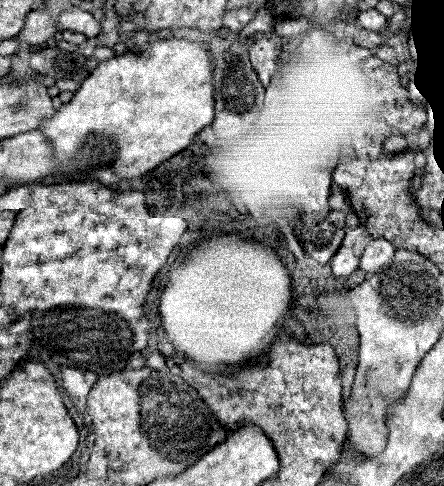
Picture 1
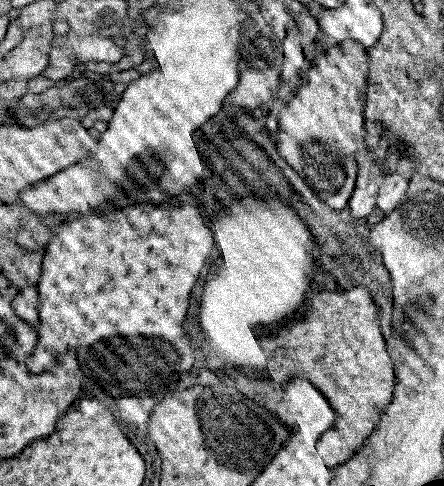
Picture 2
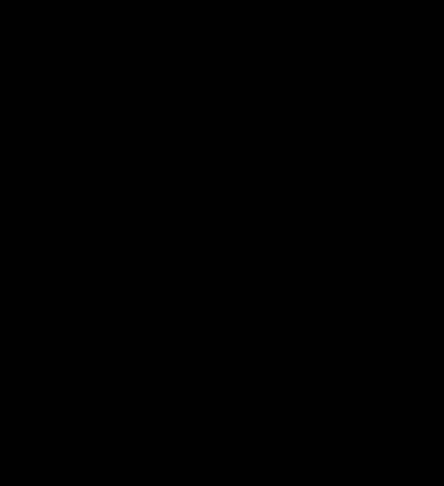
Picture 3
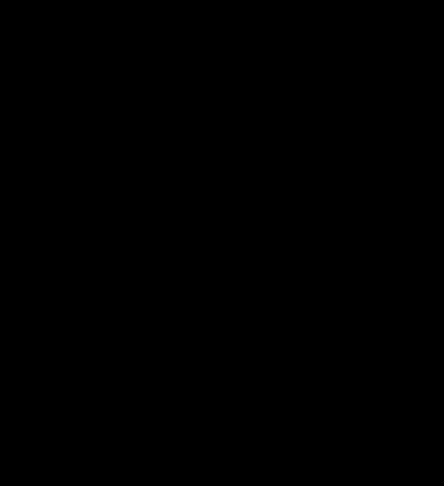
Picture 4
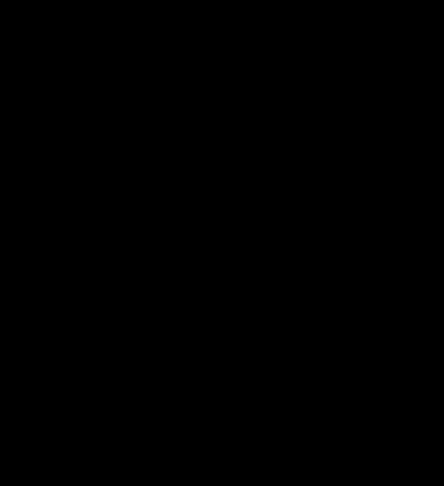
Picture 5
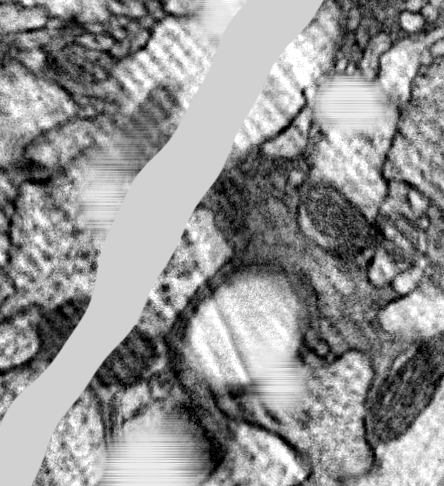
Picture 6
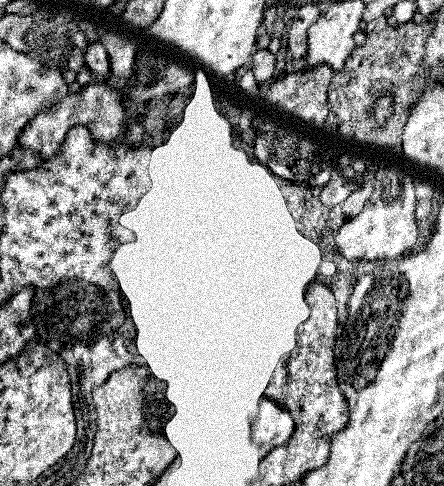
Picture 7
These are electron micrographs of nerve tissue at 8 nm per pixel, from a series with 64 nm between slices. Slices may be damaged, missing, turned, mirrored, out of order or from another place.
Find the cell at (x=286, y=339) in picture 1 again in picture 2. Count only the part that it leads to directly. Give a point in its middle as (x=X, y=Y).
(x=339, y=348)

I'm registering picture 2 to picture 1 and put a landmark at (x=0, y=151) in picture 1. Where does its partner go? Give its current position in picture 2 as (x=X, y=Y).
(x=46, y=191)

